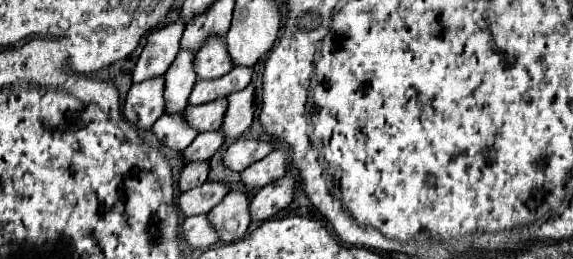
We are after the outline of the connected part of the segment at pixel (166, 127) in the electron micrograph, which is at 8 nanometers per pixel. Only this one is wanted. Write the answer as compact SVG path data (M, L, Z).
M164 113L154 125L152 131L158 135L158 139L168 145L170 149L178 149L184 151L198 135L198 131L194 127L190 127L186 123L184 113Z

